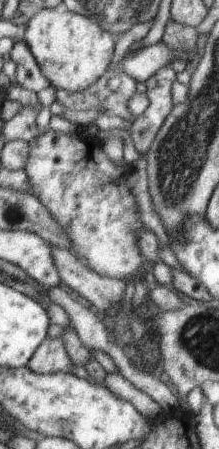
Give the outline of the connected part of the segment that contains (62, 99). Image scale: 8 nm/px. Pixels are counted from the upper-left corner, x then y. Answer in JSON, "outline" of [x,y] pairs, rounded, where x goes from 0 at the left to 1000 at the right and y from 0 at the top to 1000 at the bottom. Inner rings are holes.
{"outline":[[[530,140],[475,169],[447,171],[411,194],[370,205],[311,205],[251,196],[256,227],[338,245],[457,243],[470,256],[530,256],[607,272],[575,243],[584,220],[621,203],[621,180],[584,171]]]}

